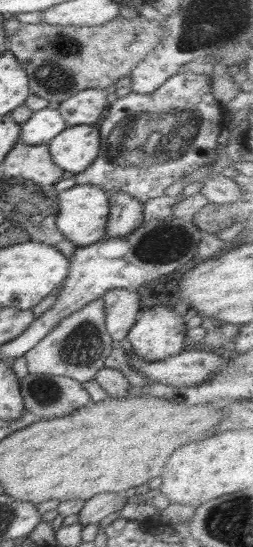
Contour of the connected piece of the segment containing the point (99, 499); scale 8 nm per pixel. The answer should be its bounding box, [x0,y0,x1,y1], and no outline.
[77,492,128,527]

